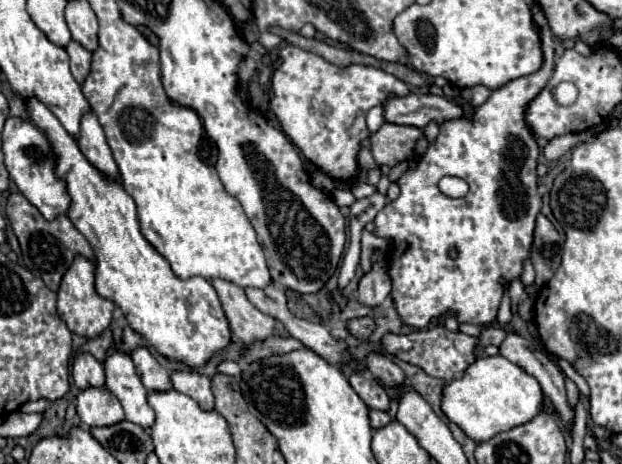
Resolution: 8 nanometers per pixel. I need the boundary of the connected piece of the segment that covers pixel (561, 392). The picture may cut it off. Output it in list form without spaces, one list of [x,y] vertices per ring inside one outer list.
[[[508,333],[506,339],[500,345],[500,355],[510,359],[512,363],[520,365],[526,373],[536,377],[540,383],[544,397],[554,405],[556,413],[560,415],[564,427],[572,431],[574,427],[574,409],[568,403],[566,389],[564,389],[564,377],[562,371],[556,367],[556,363],[534,345],[532,339],[520,335],[520,333]]]

